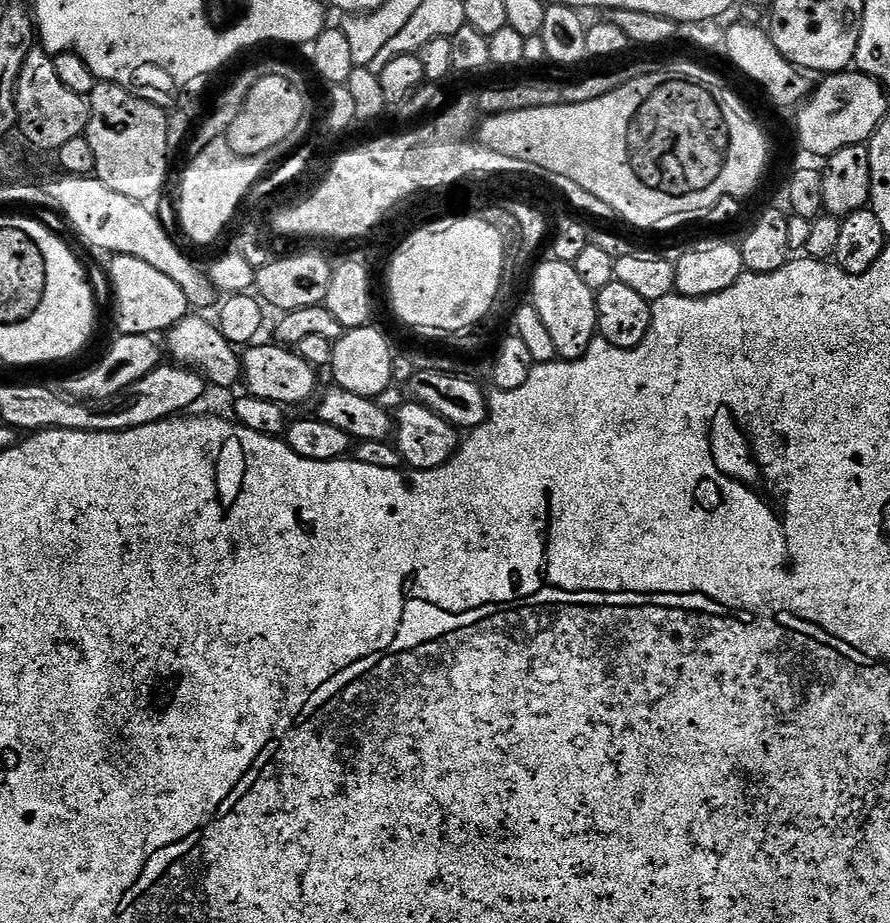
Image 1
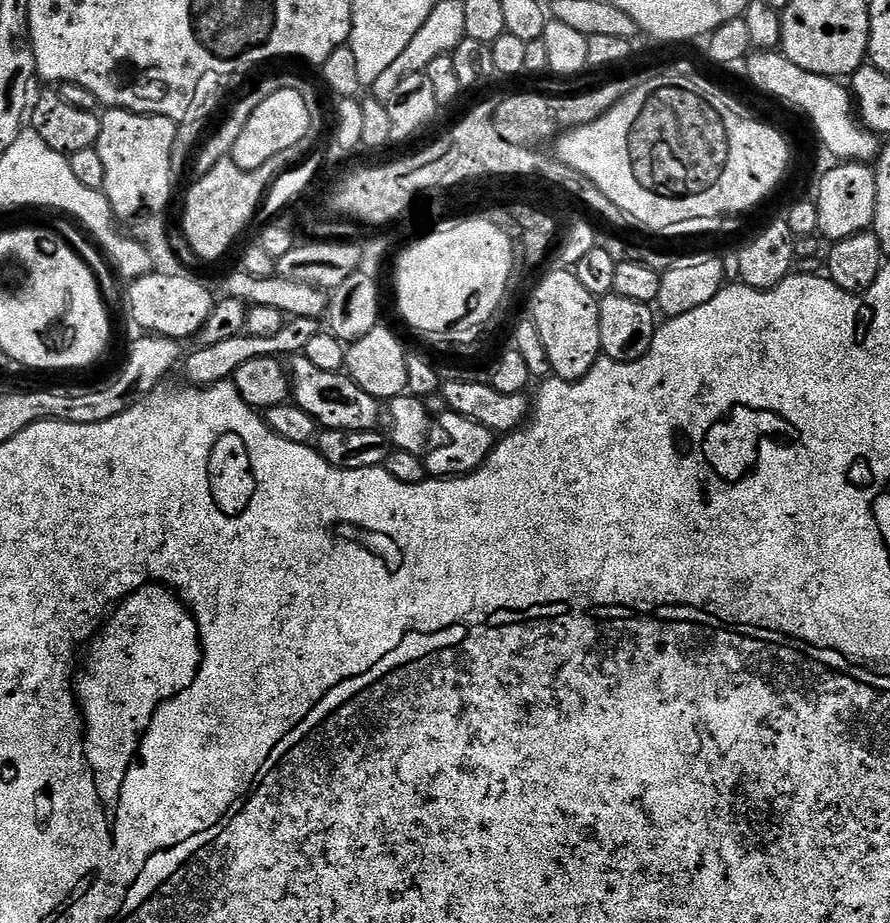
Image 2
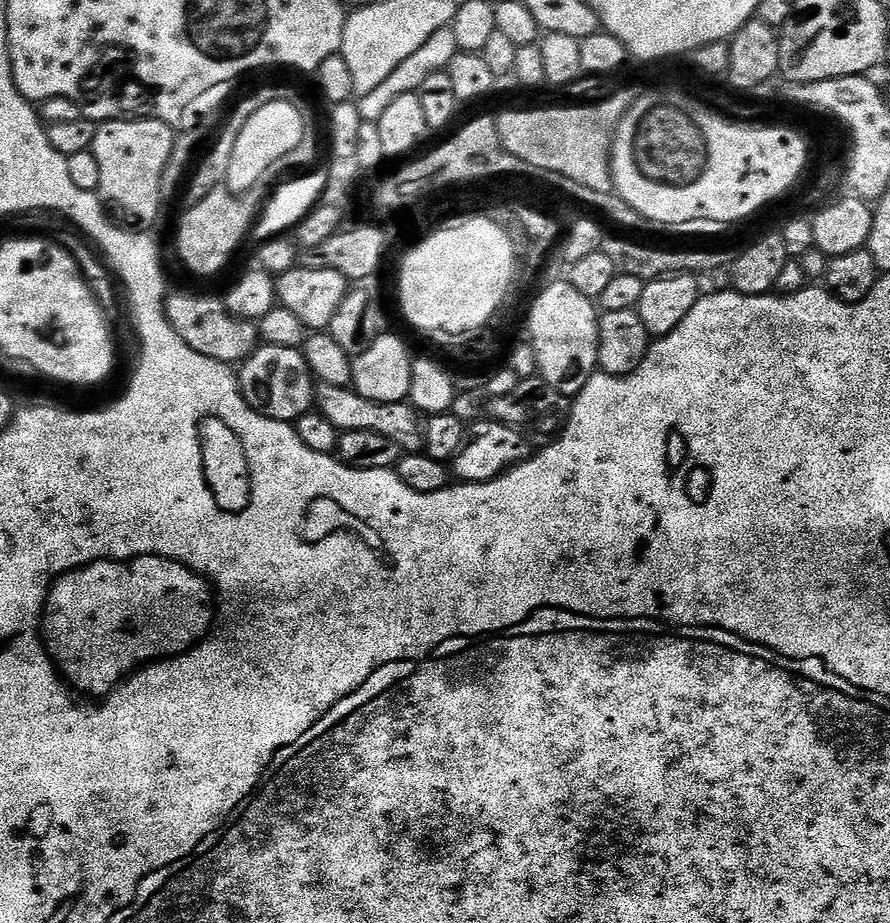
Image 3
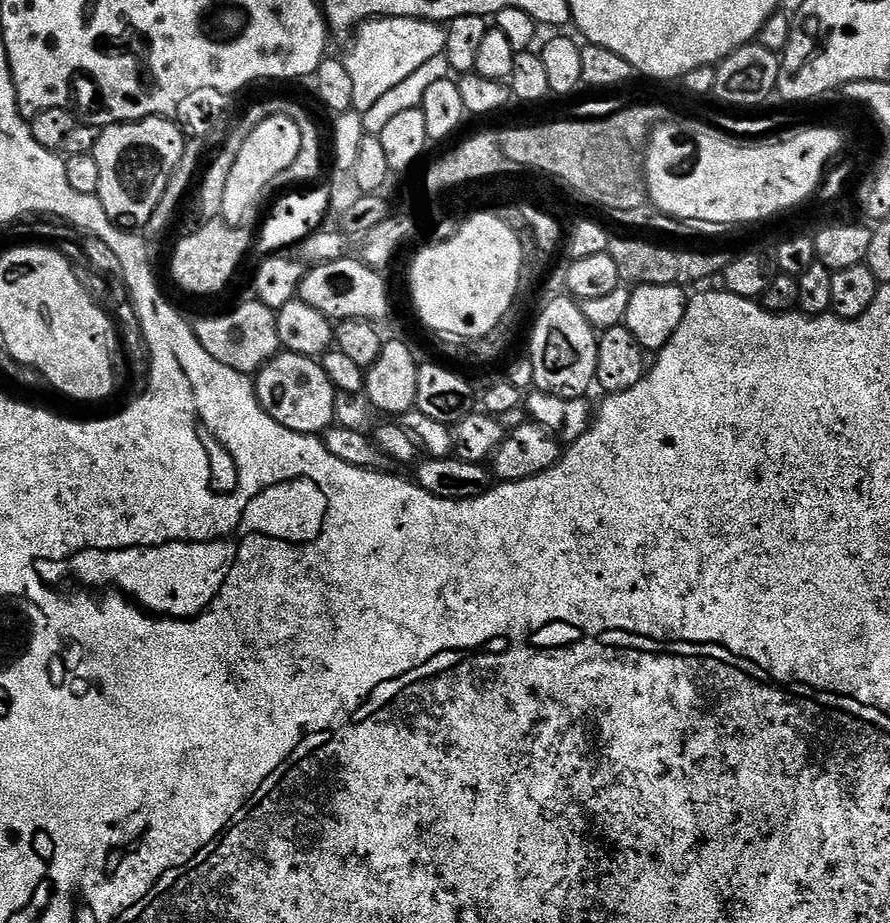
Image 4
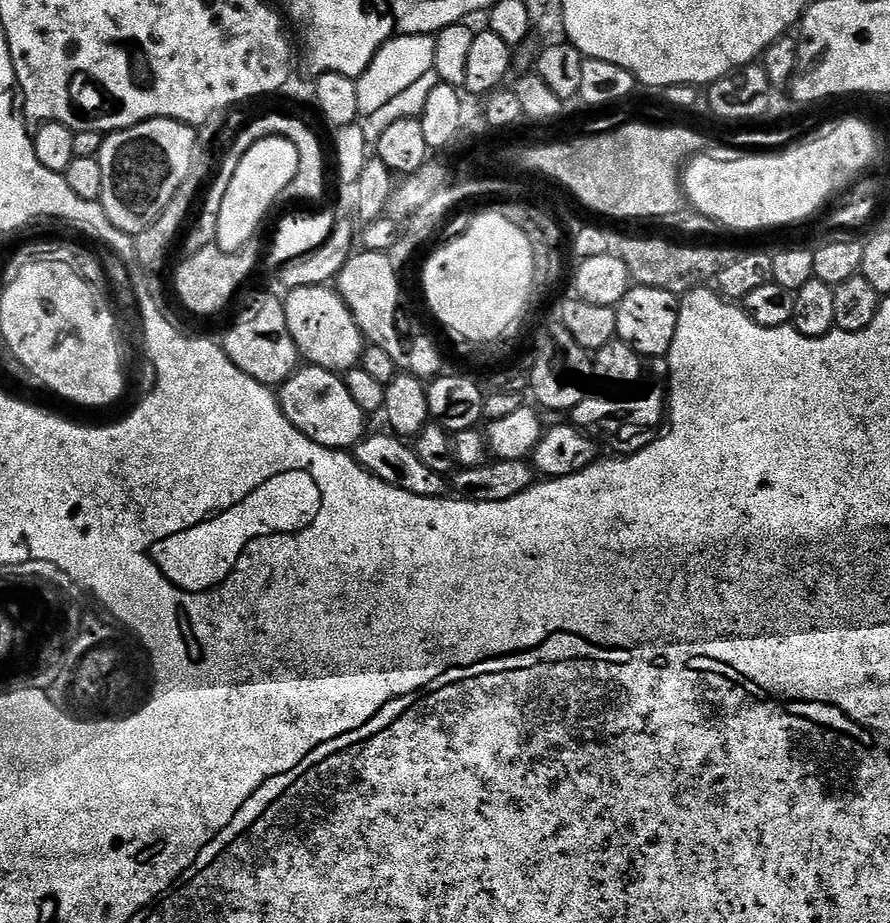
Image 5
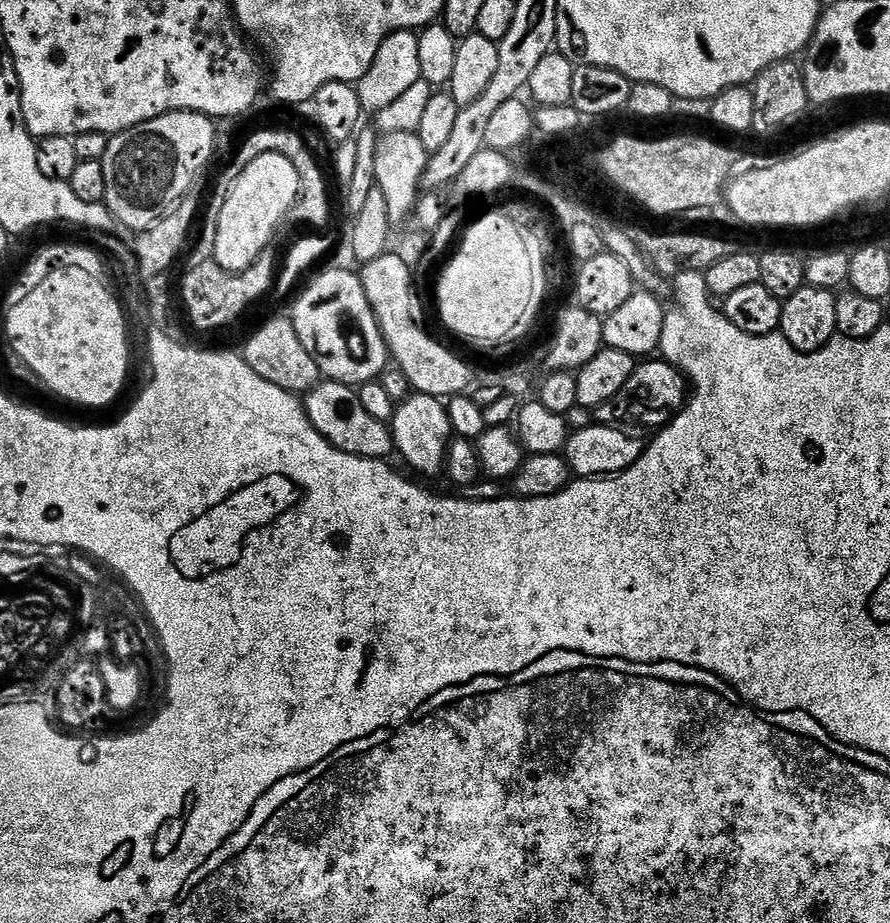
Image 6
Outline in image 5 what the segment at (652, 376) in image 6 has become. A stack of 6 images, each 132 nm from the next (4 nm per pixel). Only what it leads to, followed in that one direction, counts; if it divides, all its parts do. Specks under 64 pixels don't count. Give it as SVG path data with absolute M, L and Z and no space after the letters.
M641 382L631 389L627 394L617 395L615 398L609 398L604 394L585 395L582 402L578 402L578 406L574 406L570 413L570 422L579 432L584 432L588 437L597 442L609 440L612 444L632 444L639 438L640 432L644 432L647 428L656 428L665 423L666 409L668 407L668 398L666 388L663 383L647 384Z

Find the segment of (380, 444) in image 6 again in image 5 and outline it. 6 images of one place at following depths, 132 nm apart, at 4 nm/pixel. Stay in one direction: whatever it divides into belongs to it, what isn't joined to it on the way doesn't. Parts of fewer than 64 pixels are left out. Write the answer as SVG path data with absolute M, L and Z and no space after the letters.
M297 368L296 373L285 384L279 385L278 399L280 409L284 411L288 421L306 438L310 438L315 444L321 444L323 448L352 450L369 431L369 417L354 402L343 379L325 368Z

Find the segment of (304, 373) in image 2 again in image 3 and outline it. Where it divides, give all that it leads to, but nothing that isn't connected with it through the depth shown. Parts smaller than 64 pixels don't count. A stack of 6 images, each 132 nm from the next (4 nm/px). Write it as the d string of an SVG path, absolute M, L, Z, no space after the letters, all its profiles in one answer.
M320 384L316 390L315 407L340 432L350 430L370 430L374 434L383 434L398 442L401 453L424 452L424 425L421 413L408 402L374 402L370 398L362 398L351 387L326 386Z

